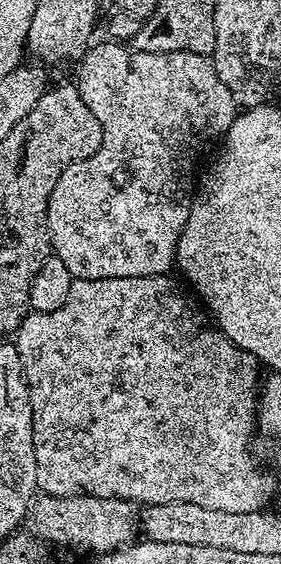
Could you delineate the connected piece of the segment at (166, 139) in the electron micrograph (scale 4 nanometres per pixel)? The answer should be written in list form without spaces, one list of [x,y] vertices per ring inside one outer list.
[[[103,40],[103,45],[99,43],[91,44],[82,60],[77,62],[78,78],[76,84],[84,103],[88,103],[92,115],[100,119],[102,124],[102,142],[100,151],[83,161],[72,163],[56,179],[56,187],[52,187],[52,195],[48,199],[48,231],[50,232],[50,248],[53,256],[58,257],[68,266],[68,271],[77,280],[95,281],[96,279],[124,279],[125,277],[160,277],[171,272],[176,265],[178,255],[178,244],[188,223],[188,215],[192,198],[196,193],[196,177],[194,181],[194,168],[198,165],[198,156],[202,153],[202,148],[209,141],[217,142],[225,135],[234,122],[240,106],[234,100],[232,91],[224,87],[224,79],[216,75],[216,67],[213,60],[205,53],[145,53],[127,47],[125,44]]]

